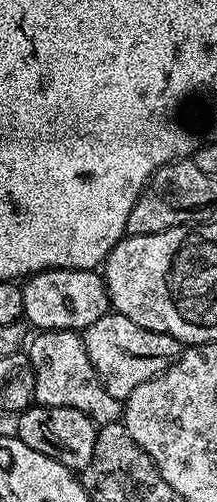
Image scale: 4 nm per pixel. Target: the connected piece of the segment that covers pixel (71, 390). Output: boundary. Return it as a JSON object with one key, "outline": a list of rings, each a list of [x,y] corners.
{"outline":[[[45,329],[36,332],[29,341],[29,356],[35,372],[35,401],[38,404],[73,407],[94,421],[96,426],[114,425],[122,418],[124,402],[109,395],[97,371],[93,371],[83,338],[76,330]]]}

